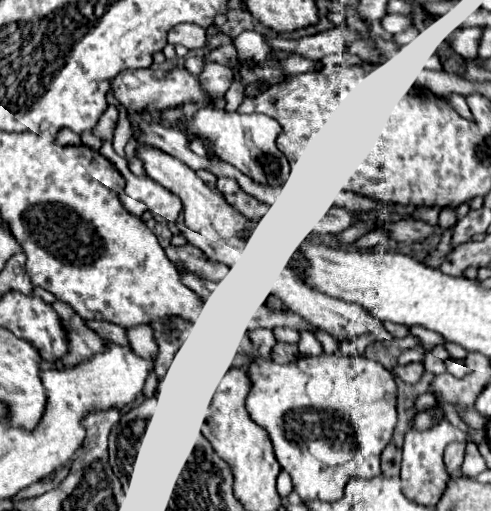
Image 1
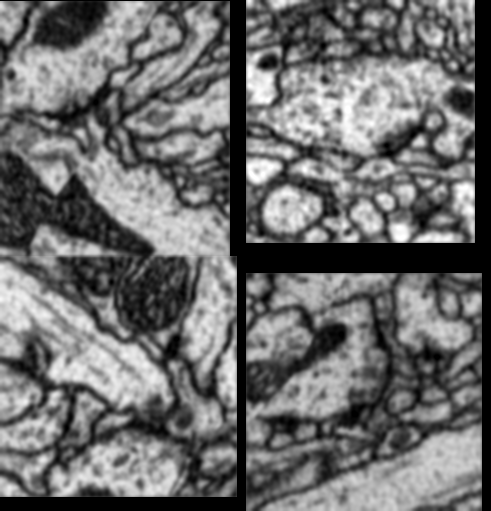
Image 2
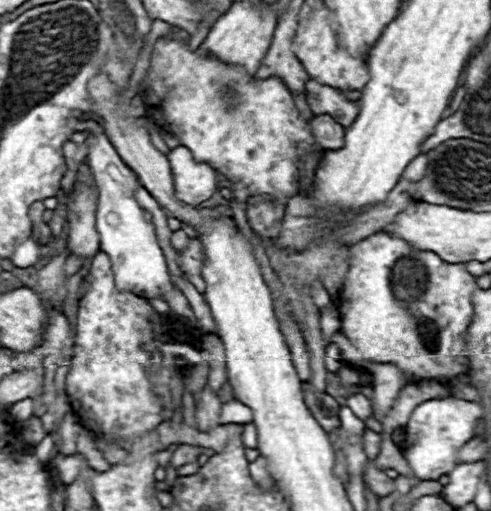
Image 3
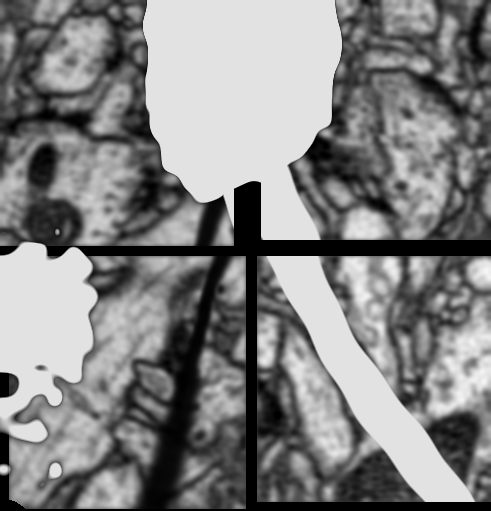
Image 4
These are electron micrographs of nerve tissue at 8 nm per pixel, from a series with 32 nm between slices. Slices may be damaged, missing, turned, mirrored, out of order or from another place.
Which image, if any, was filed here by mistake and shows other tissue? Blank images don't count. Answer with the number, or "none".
none

